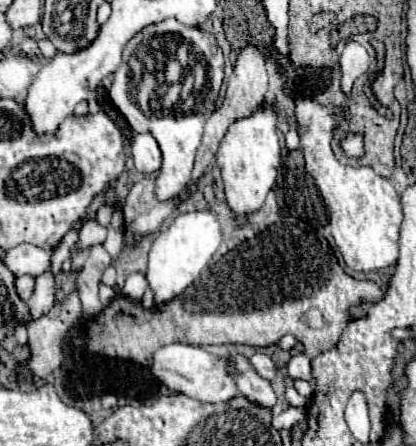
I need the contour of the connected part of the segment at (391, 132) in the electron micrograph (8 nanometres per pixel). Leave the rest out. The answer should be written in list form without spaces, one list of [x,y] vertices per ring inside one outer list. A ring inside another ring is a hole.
[[[368,72],[368,74],[364,74],[362,78],[358,78],[358,80],[354,82],[352,98],[348,100],[348,112],[350,112],[350,116],[348,116],[348,130],[356,130],[356,134],[362,134],[366,152],[364,152],[364,156],[358,158],[358,160],[350,160],[350,158],[346,158],[344,154],[338,154],[338,152],[336,152],[336,156],[338,156],[338,160],[344,162],[344,164],[372,166],[376,174],[380,174],[380,176],[384,176],[384,178],[390,178],[392,172],[394,172],[394,138],[396,138],[396,130],[398,130],[398,120],[380,116],[380,114],[374,110],[374,106],[370,104],[368,96],[366,96],[366,92],[364,92],[364,84],[370,80],[370,76],[372,76],[372,74]]]

